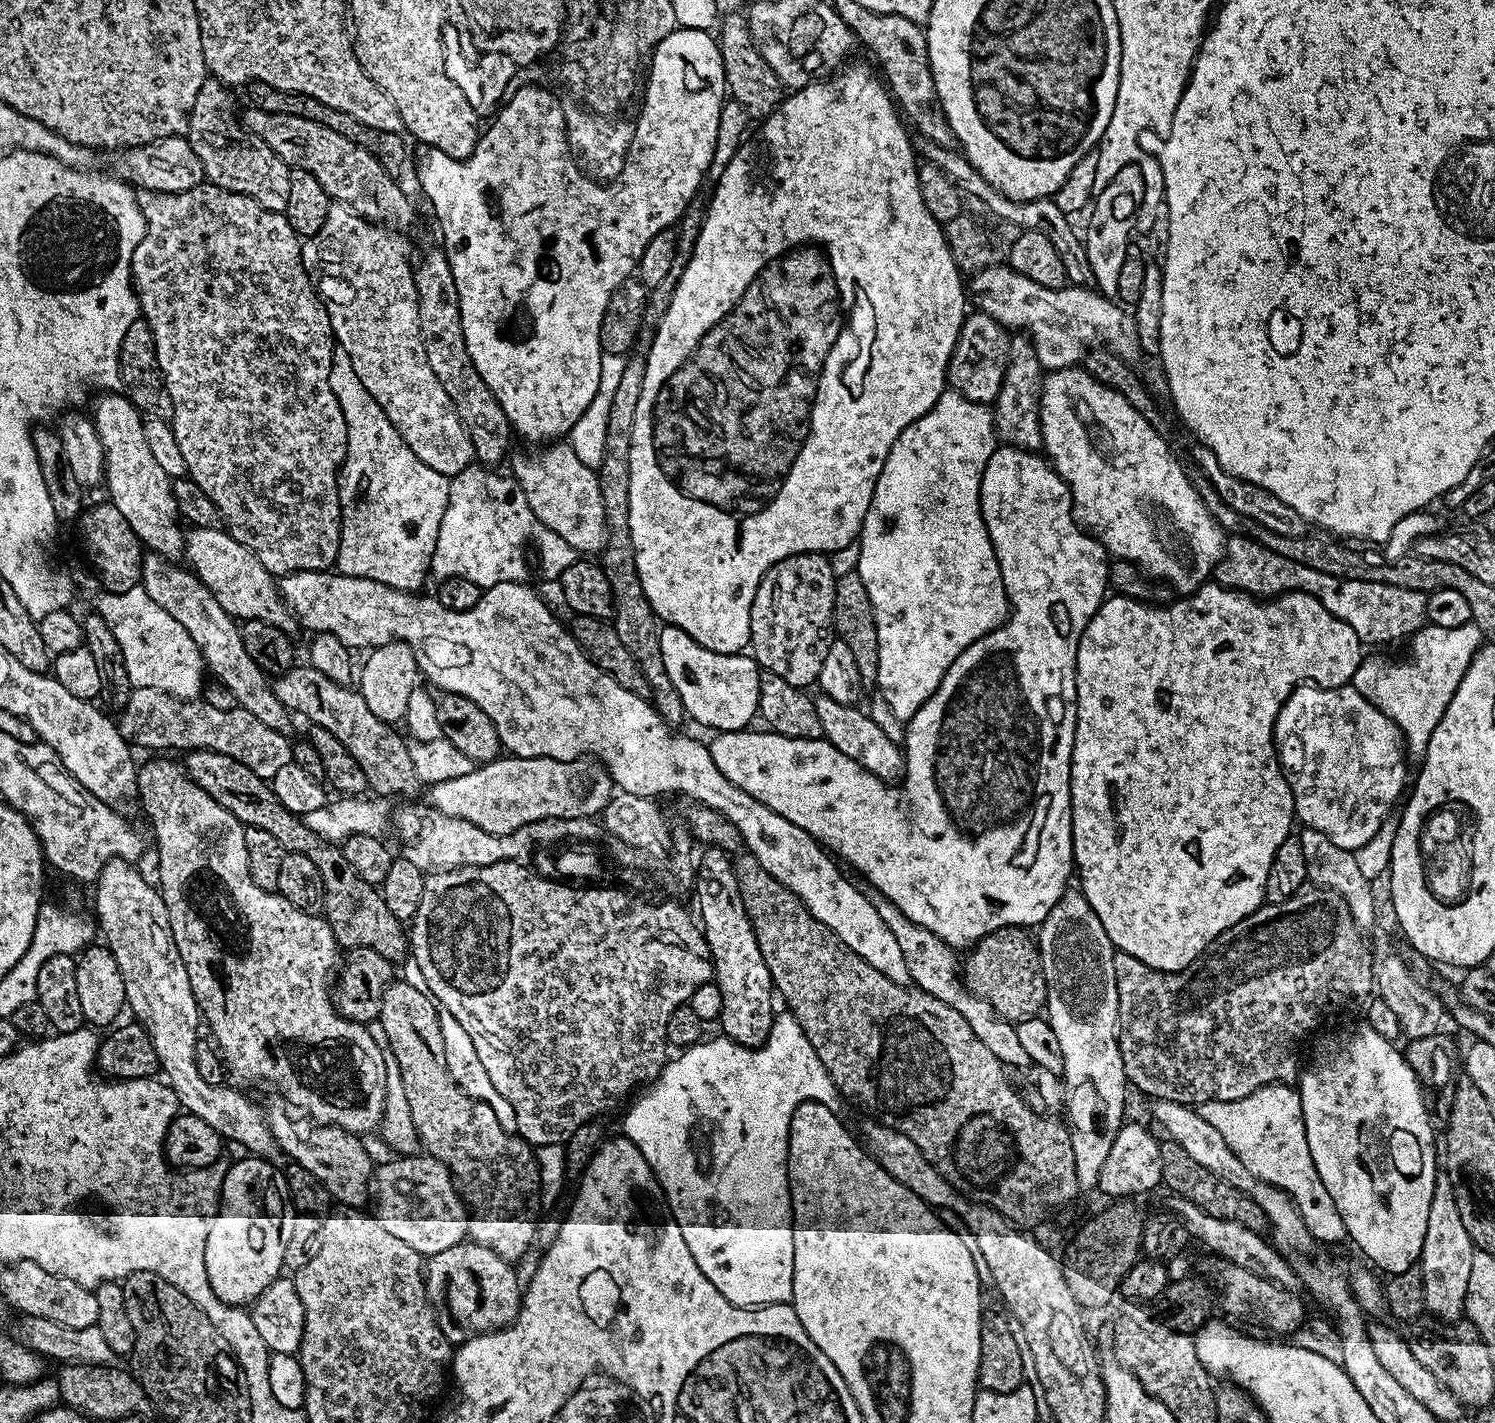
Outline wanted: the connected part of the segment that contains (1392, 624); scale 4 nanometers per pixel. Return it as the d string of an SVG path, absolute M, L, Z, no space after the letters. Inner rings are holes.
M1232 534L1227 537L1224 546L1224 559L1218 562L1214 573L1215 583L1222 585L1224 588L1235 588L1237 592L1243 592L1257 598L1275 598L1281 592L1305 592L1314 598L1318 598L1318 602L1322 602L1322 606L1326 606L1326 610L1330 610L1330 614L1334 614L1334 618L1342 618L1342 622L1346 622L1358 634L1361 645L1368 644L1388 644L1391 640L1400 640L1403 638L1411 638L1418 629L1425 627L1427 621L1427 600L1425 593L1418 590L1402 590L1402 586L1386 586L1382 582L1350 582L1346 578L1334 578L1334 574L1321 574L1319 570L1310 570L1310 566L1302 566L1302 562L1290 562L1290 558L1282 558L1282 554L1274 554L1274 550L1266 550L1266 546L1262 546L1258 541L1252 540L1249 536L1241 536Z

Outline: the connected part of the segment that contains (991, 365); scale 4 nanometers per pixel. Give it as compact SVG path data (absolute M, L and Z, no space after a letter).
M976 310L973 313L973 316L972 313L965 315L964 324L960 327L958 342L950 354L946 384L951 391L970 398L970 402L992 406L1006 374L1010 332L985 312Z

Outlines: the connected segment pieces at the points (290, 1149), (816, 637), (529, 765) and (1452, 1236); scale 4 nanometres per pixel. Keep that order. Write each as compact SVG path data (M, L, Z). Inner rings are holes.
M276 1098L272 1105L267 1105L266 1115L272 1136L276 1140L276 1148L284 1151L289 1161L300 1164L314 1178L318 1178L328 1188L333 1201L344 1206L360 1206L364 1195L369 1195L370 1181L374 1175L374 1163L368 1157L359 1135L331 1126L313 1126L311 1123L295 1124L293 1113L286 1107L285 1101Z
M803 552L797 556L788 556L782 562L778 562L769 572L760 580L758 590L754 594L754 602L750 606L750 652L761 669L766 672L778 674L778 678L782 678L790 686L811 689L817 683L819 672L822 670L822 664L826 659L827 651L834 639L834 629L832 626L832 615L834 614L834 590L836 589L837 573L832 572L832 568L828 565L829 557L823 552Z
M511 754L501 755L489 764L479 765L470 774L462 778L452 778L441 784L431 785L427 789L427 803L437 808L443 816L453 816L466 822L474 822L482 830L490 834L510 834L518 830L518 826L526 826L530 822L539 820L582 819L595 817L603 813L608 801L614 795L612 777L608 769L595 758L581 758L579 760L555 760L545 756L526 758Z
M1447 1171L1436 1173L1436 1185L1430 1202L1430 1218L1426 1218L1426 1234L1418 1261L1418 1271L1424 1287L1424 1307L1433 1312L1440 1322L1455 1322L1464 1312L1464 1300L1467 1297L1470 1266L1474 1245L1466 1226L1462 1226L1462 1214L1458 1214L1454 1186Z

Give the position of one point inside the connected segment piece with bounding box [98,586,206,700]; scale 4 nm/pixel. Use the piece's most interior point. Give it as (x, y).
(159, 654)

